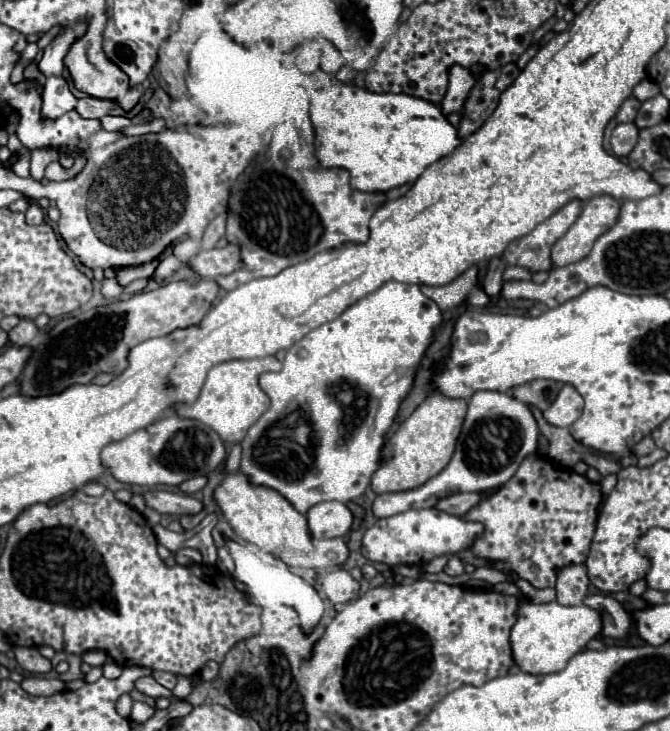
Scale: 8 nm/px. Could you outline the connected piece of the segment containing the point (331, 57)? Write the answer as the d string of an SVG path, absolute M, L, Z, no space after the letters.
M333 46L323 52L323 56L321 56L321 68L323 68L325 72L335 74L335 72L341 68L341 64L343 64L343 58L341 58L341 54L339 54Z

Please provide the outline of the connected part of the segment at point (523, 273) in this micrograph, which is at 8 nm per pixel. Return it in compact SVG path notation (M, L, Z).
M509 266L503 272L503 280L505 282L511 282L511 280L531 280L531 272L527 272L525 268L519 268L519 266Z

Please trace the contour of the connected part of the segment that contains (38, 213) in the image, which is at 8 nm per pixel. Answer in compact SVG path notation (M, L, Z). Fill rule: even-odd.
M31 204L29 210L25 212L25 216L27 216L29 224L41 224L45 220L45 212L43 212L43 208L39 204Z

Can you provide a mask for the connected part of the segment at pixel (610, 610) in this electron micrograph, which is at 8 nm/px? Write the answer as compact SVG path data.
M591 594L583 602L601 612L601 616L603 616L603 632L601 634L603 636L609 636L609 638L627 636L631 618L615 598L607 596L607 594Z

